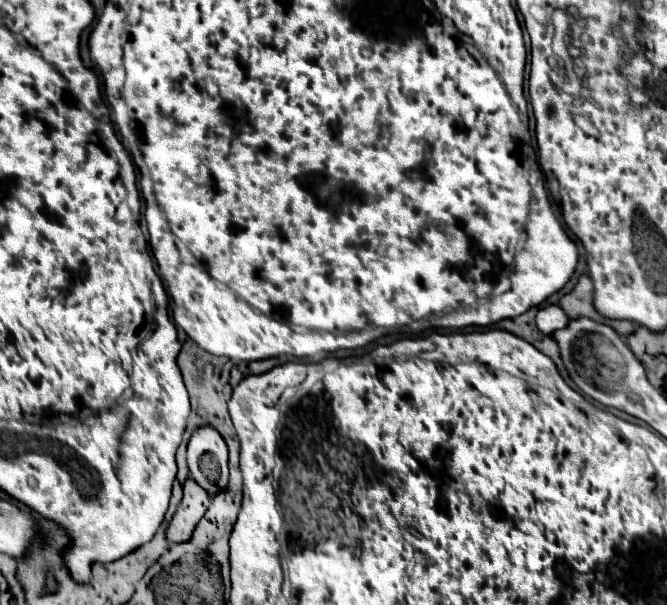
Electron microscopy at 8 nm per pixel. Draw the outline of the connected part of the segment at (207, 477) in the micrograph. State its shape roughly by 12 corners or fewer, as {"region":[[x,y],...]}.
{"region":[[215,428],[189,440],[191,478],[215,496],[227,488],[227,446]]}

